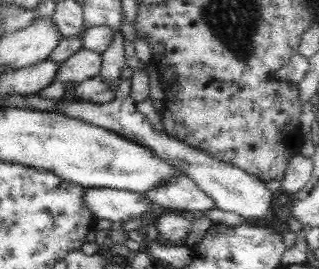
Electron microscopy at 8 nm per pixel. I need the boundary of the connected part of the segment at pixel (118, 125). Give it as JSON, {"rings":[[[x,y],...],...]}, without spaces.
{"rings":[[[130,78],[124,79],[118,90],[116,90],[114,98],[109,102],[93,103],[90,100],[80,99],[70,94],[54,100],[54,108],[50,111],[110,130],[113,134],[118,134],[125,140],[134,142],[137,146],[150,149],[156,157],[164,160],[170,167],[180,169],[182,174],[194,181],[194,184],[207,197],[212,199],[214,210],[236,212],[242,218],[252,218],[255,221],[268,220],[268,222],[275,222],[272,224],[281,227],[283,233],[287,231],[283,223],[276,223],[276,216],[270,205],[272,204],[272,193],[266,189],[265,181],[242,171],[240,167],[232,166],[210,154],[206,154],[204,151],[188,146],[176,138],[167,136],[164,131],[154,129],[144,114],[136,109],[137,104],[130,99],[128,84],[130,84]]]}

